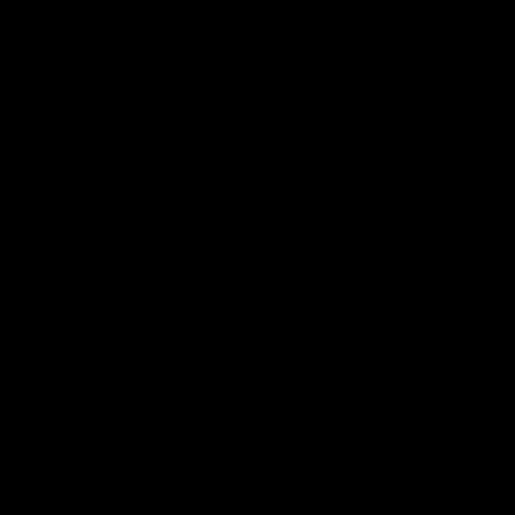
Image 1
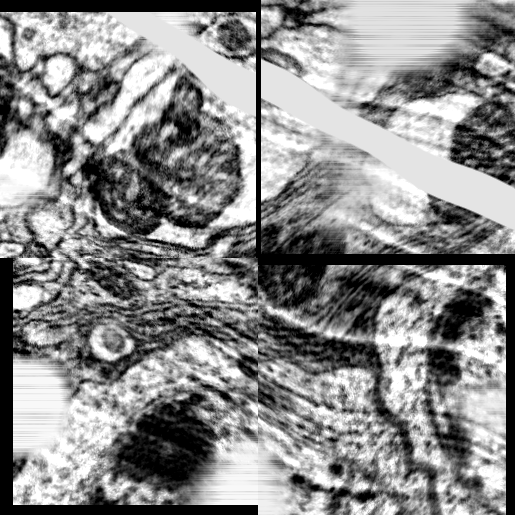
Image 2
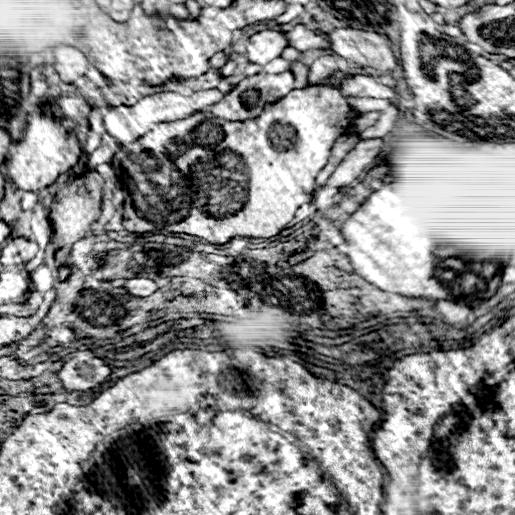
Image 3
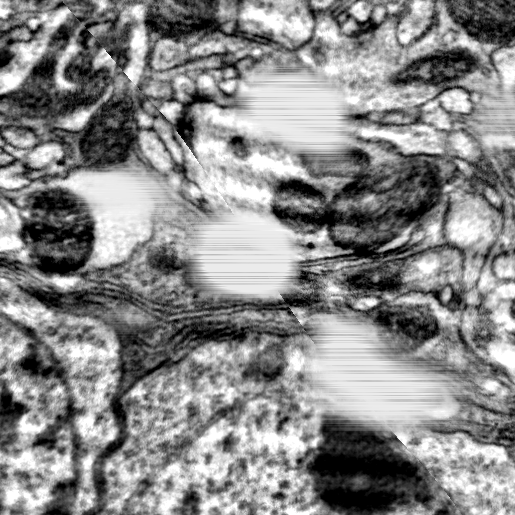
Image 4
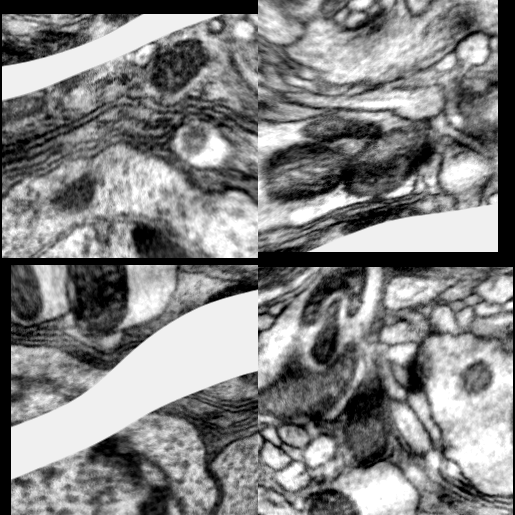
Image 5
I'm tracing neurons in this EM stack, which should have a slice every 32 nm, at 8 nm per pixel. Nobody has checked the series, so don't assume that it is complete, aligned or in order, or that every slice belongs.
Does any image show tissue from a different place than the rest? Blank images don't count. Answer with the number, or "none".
none

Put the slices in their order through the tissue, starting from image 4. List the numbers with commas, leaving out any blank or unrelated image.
4, 5, 3, 2

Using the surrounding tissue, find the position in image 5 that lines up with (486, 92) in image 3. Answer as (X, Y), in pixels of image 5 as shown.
(300, 339)

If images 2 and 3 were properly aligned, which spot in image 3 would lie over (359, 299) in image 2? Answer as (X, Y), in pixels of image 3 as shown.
(374, 344)

